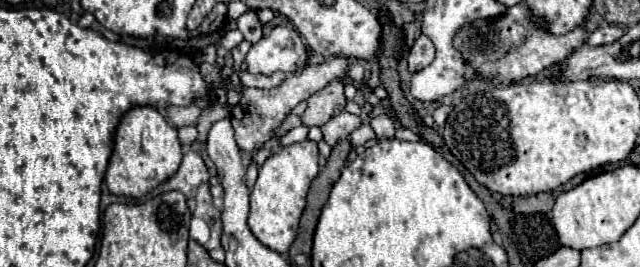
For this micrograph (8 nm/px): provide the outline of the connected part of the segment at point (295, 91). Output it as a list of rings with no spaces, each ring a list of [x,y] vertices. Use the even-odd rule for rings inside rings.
[[[333,56],[333,58],[329,58],[321,64],[309,64],[303,70],[297,70],[297,72],[289,74],[279,86],[275,86],[271,90],[247,88],[241,102],[231,112],[231,124],[233,124],[233,130],[235,130],[237,146],[245,152],[253,152],[253,150],[261,148],[271,138],[271,132],[291,112],[291,108],[295,108],[299,102],[307,100],[317,90],[325,88],[329,82],[343,80],[347,76],[347,72],[349,72],[347,58],[345,56]]]

